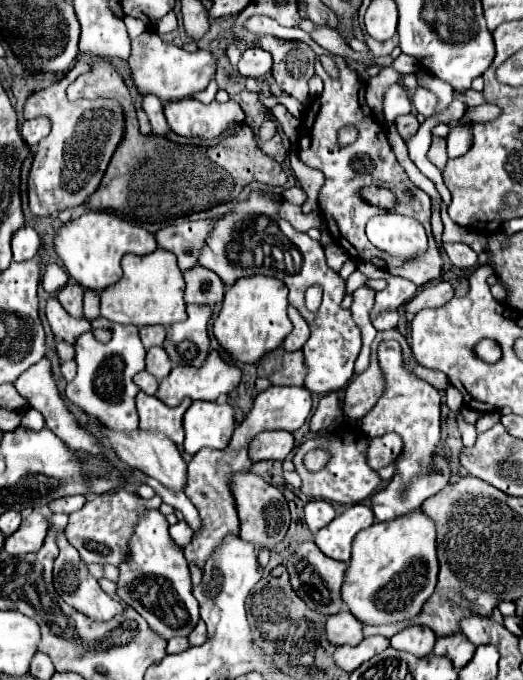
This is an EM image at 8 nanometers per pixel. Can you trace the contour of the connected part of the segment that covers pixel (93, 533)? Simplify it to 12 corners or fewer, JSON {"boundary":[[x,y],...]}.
{"boundary":[[129,491],[97,495],[69,515],[81,559],[119,565],[141,515],[159,509]]}

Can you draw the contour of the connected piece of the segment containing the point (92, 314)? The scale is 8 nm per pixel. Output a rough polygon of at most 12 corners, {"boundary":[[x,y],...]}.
{"boundary":[[85,291],[85,319],[99,317],[99,291]]}

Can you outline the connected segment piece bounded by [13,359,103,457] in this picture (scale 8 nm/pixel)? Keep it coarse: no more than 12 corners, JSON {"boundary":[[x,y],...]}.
{"boundary":[[41,359],[13,385],[73,451],[103,457],[99,441],[77,425]]}

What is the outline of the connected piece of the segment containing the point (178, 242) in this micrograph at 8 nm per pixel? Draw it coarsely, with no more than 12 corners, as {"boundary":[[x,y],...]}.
{"boundary":[[213,219],[179,221],[155,233],[179,269],[197,265],[215,227]]}

